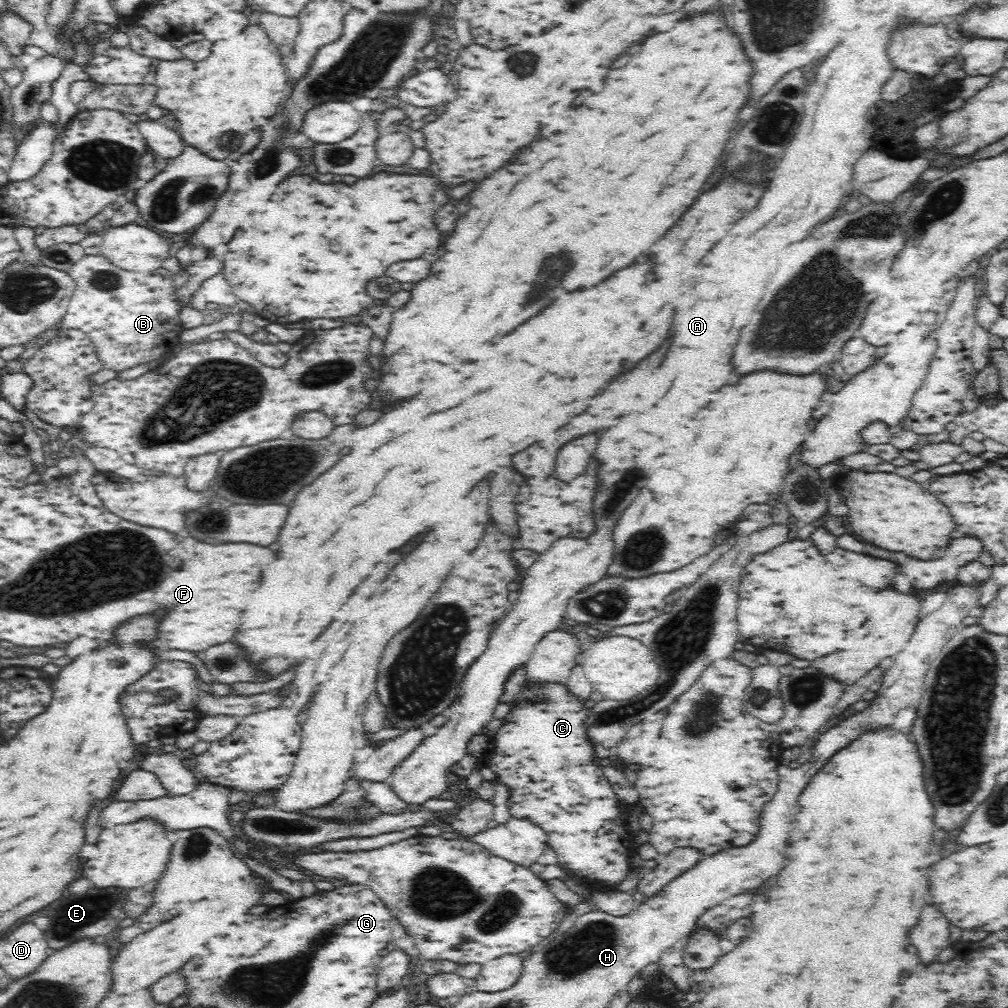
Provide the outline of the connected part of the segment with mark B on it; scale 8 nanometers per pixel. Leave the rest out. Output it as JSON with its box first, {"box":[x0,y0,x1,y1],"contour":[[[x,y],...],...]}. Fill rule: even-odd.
{"box":[62,254,184,370],"contour":[[[84,254],[71,263],[67,273],[74,279],[76,292],[70,298],[68,312],[62,318],[62,326],[79,328],[86,333],[106,368],[124,370],[152,358],[160,359],[166,352],[180,346],[178,337],[184,329],[180,320],[182,307],[174,299],[176,291],[171,285],[172,272],[164,267],[145,272],[122,270],[107,261],[102,254]]]}

